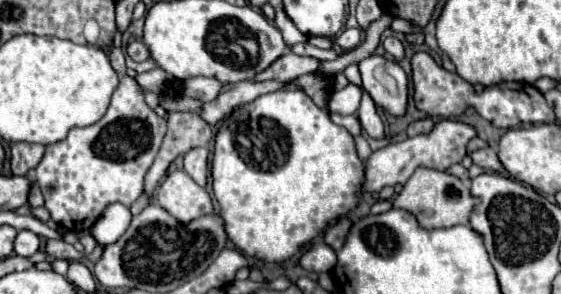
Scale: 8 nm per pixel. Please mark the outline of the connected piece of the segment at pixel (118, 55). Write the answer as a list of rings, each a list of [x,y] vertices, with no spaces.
[[[117,30],[113,40],[114,48],[109,54],[109,59],[112,67],[114,68],[114,70],[116,70],[117,74],[119,76],[124,76],[127,72],[127,67],[121,38],[121,32]]]

